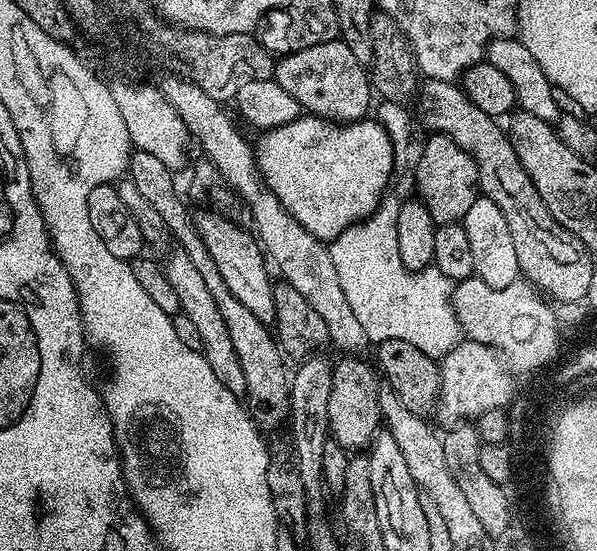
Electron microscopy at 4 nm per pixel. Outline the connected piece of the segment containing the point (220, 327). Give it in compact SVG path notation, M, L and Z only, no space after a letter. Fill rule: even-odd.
M180 248L175 249L175 254L167 262L164 262L164 269L168 276L168 284L176 291L178 309L188 320L192 320L194 326L200 331L201 352L208 360L212 372L216 372L216 380L228 388L228 392L242 396L246 393L244 382L244 368L240 366L240 356L236 356L236 347L232 344L232 336L220 317L220 308L216 308L216 300L208 292L200 271L192 265L192 260Z

